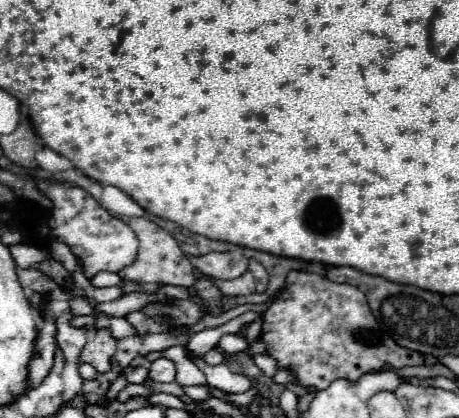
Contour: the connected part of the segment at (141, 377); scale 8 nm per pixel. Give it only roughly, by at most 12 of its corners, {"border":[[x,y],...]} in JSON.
{"border":[[125,367],[121,371],[129,383],[147,379],[145,367]]}

